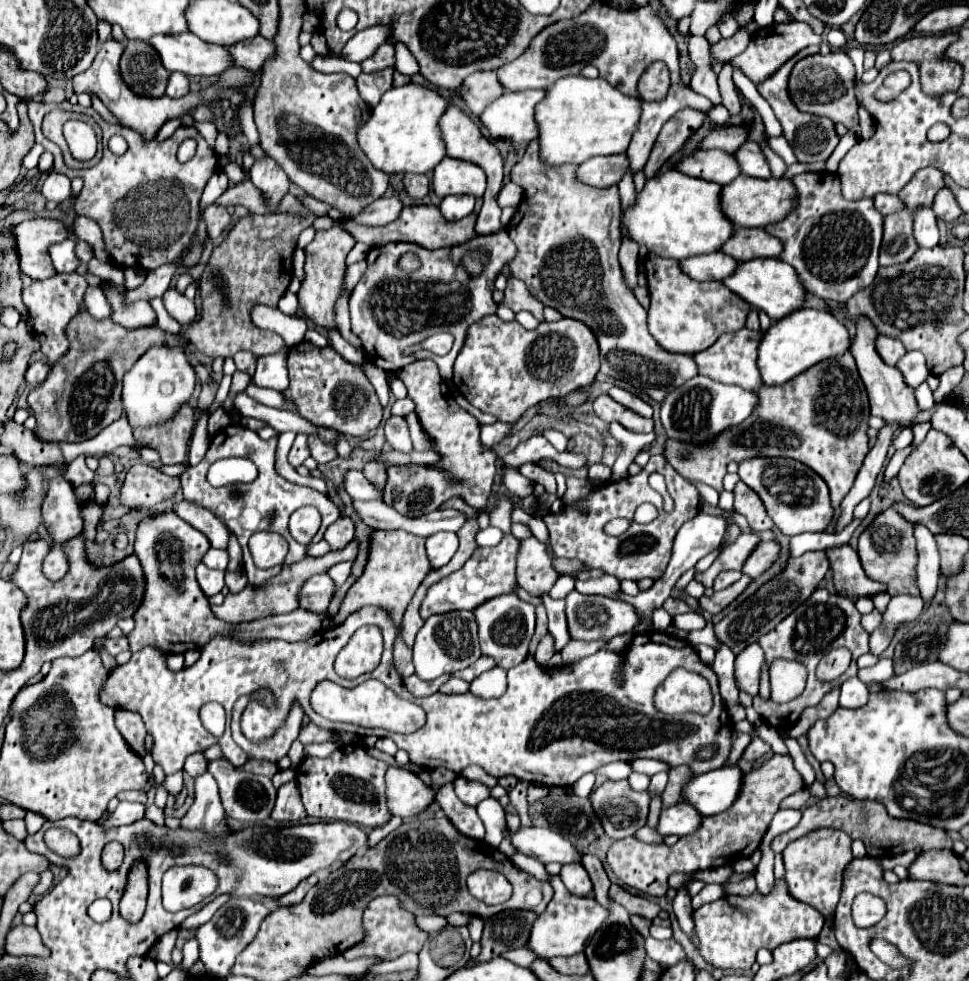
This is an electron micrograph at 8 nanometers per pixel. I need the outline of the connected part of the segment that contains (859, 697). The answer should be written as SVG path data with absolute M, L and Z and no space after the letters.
M849 678L841 686L839 706L841 708L859 708L859 706L863 706L867 702L867 698L869 698L867 686L859 678Z

